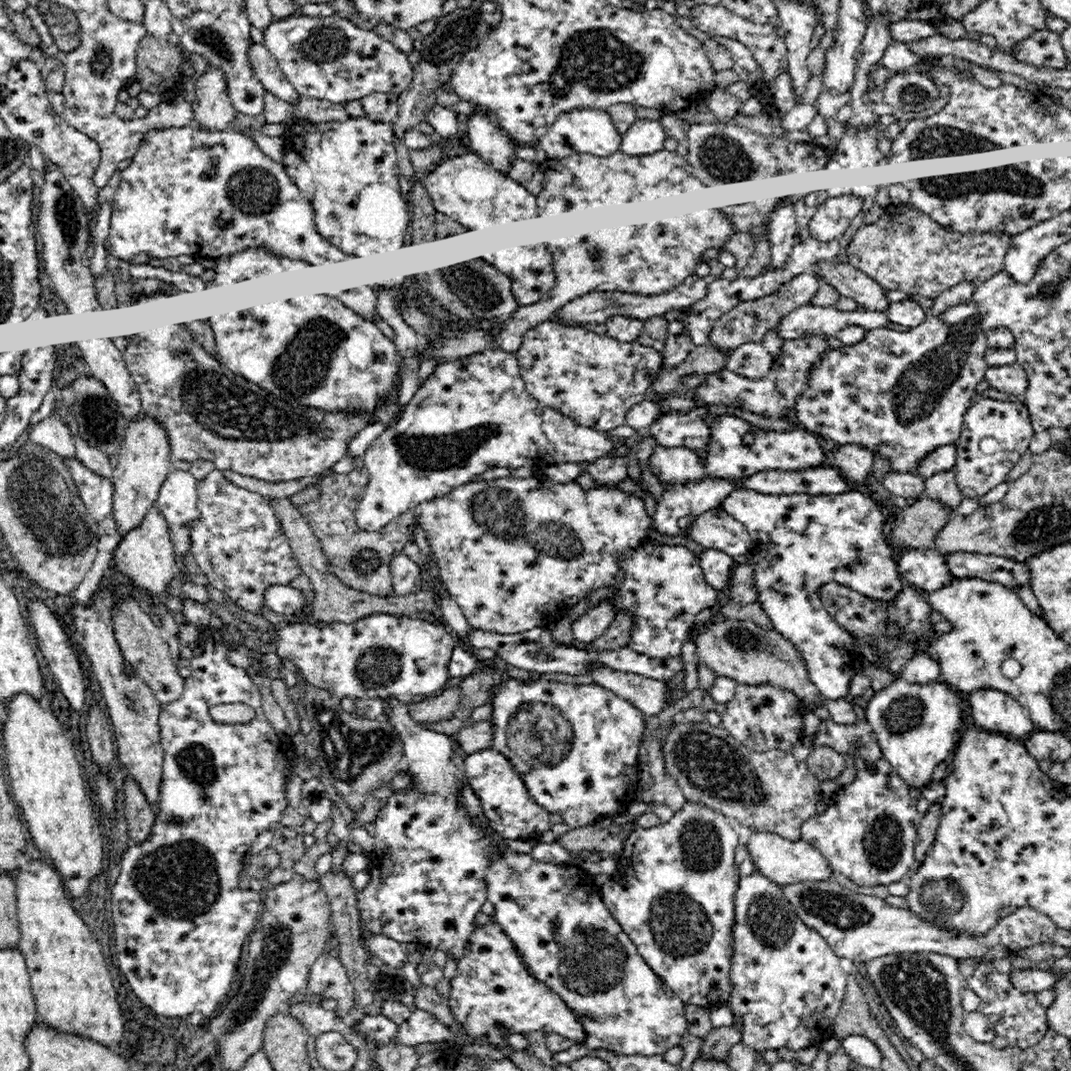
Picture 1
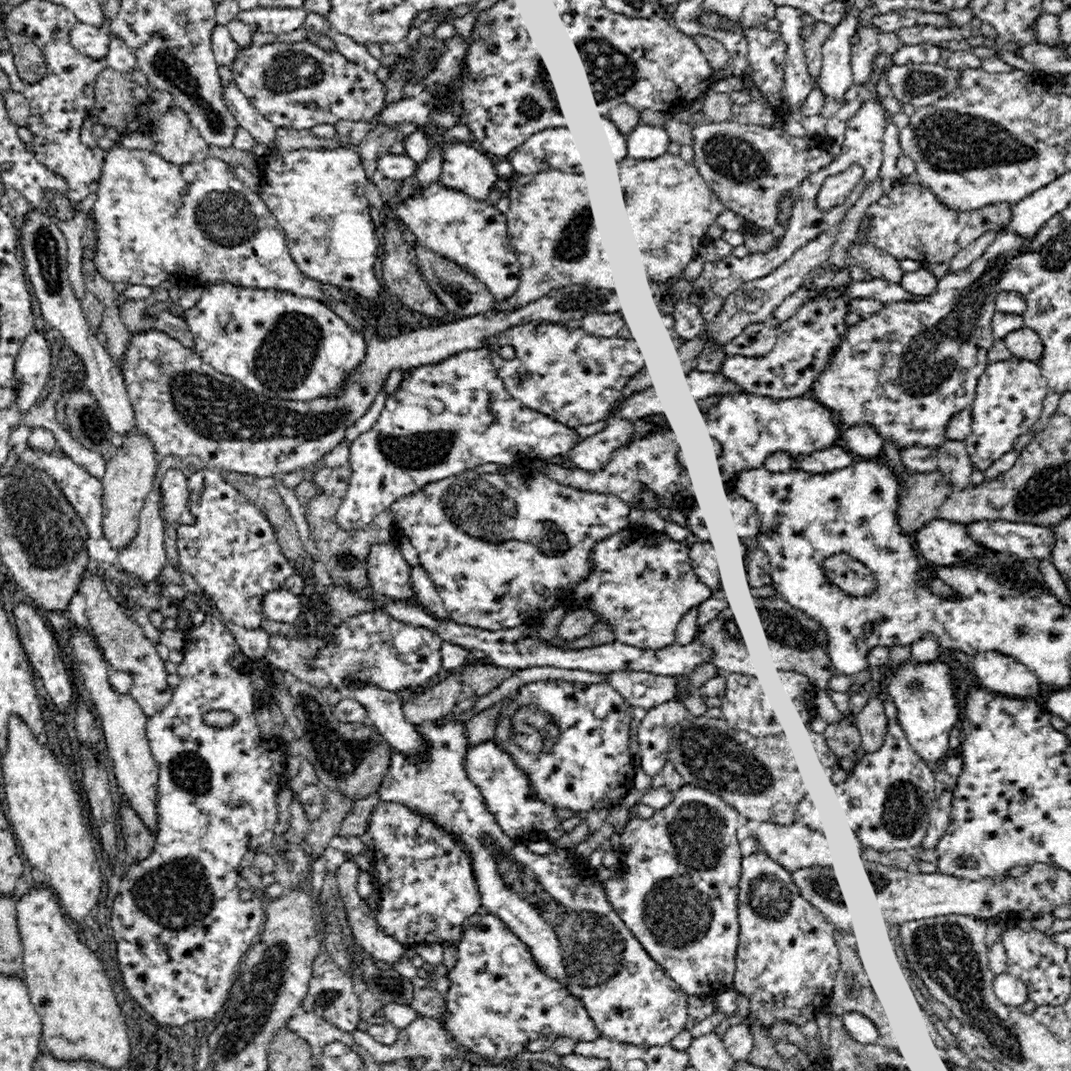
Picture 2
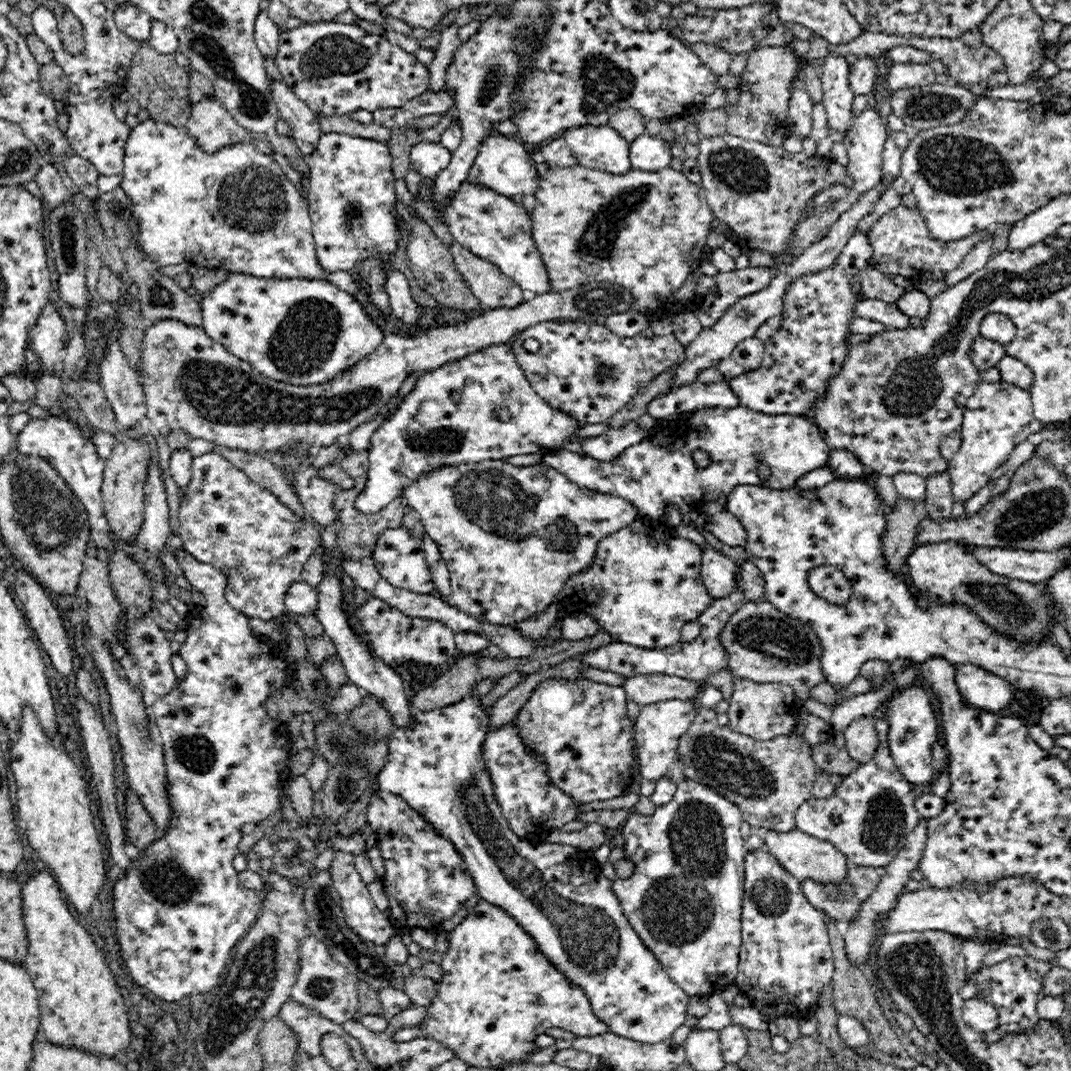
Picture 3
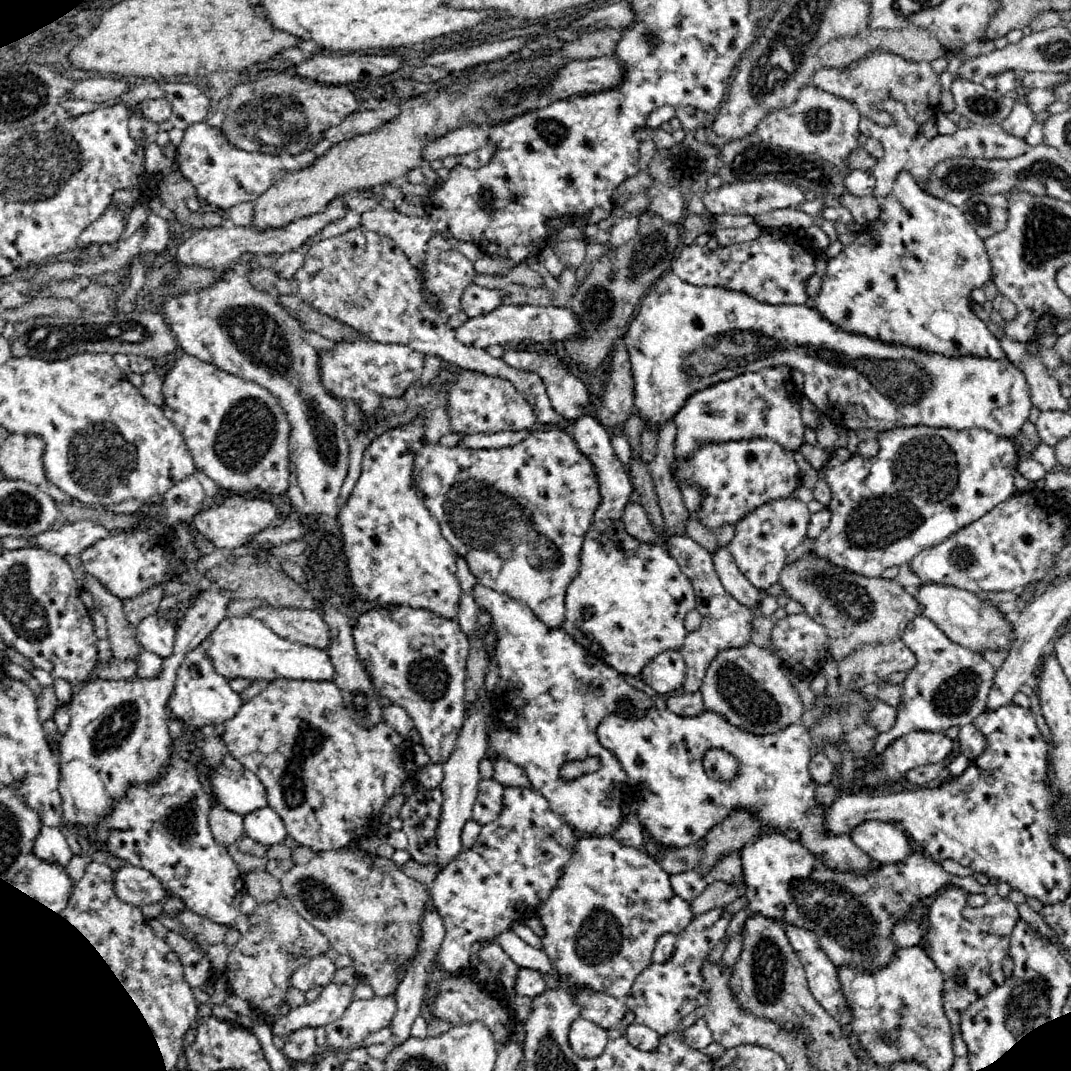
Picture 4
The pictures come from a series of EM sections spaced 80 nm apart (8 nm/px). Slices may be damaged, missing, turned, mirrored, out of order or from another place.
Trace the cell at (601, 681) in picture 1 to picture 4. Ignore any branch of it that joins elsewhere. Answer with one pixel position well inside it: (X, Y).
(743, 592)

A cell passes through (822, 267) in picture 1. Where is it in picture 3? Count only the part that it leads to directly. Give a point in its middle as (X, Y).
(875, 285)

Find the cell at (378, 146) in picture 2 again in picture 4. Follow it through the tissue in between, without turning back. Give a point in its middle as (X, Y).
(137, 609)

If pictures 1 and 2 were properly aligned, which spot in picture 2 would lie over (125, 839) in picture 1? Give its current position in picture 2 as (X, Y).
(122, 852)

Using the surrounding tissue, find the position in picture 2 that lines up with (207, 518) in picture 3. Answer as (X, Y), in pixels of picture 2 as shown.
(199, 533)

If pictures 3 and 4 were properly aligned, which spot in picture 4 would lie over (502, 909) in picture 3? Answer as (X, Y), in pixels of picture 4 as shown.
(841, 319)

